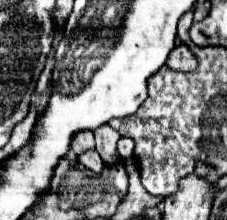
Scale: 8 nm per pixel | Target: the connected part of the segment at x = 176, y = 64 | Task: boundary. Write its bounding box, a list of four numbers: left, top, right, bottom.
[166,43,198,71]

